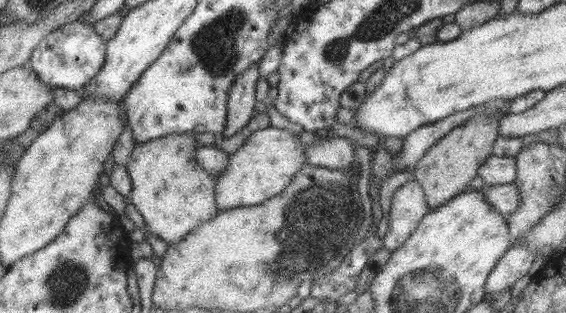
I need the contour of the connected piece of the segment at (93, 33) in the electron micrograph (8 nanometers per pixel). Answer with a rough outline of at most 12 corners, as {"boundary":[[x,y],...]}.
{"boundary":[[75,21],[35,48],[33,71],[84,92],[106,63],[108,41]]}

